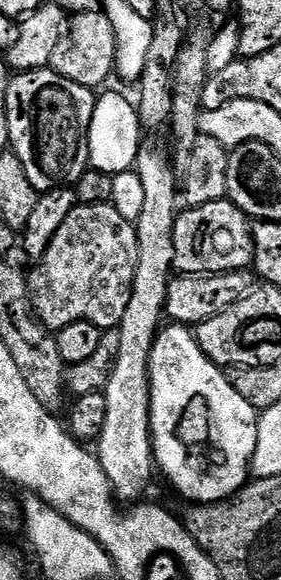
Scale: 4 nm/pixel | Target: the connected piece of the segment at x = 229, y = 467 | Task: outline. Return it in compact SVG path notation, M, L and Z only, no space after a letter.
M167 325L160 330L155 337L155 344L151 350L149 361L149 373L151 374L151 450L155 457L155 466L163 475L184 495L191 499L192 504L220 503L222 499L230 499L231 496L239 494L239 490L247 486L251 475L251 458L253 449L257 449L257 429L259 428L260 412L255 410L241 393L231 384L230 378L225 374L224 368L219 367L201 349L201 345L195 339L195 332L187 325Z

